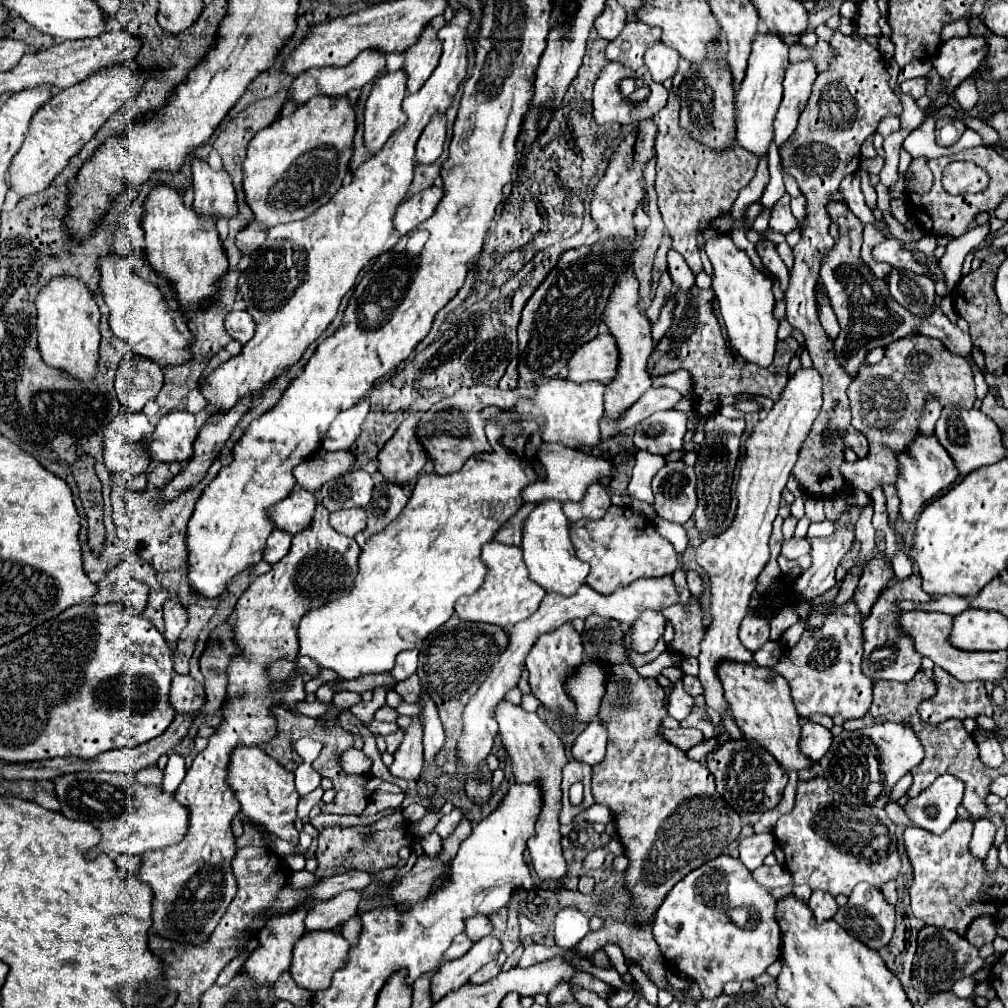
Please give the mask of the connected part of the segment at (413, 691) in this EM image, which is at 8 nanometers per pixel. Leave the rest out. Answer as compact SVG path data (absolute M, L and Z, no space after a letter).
M412 675L412 677L408 677L408 679L400 681L400 683L396 683L394 691L400 693L406 703L416 703L418 697L420 697L420 691L422 691L420 681L418 681L418 675Z

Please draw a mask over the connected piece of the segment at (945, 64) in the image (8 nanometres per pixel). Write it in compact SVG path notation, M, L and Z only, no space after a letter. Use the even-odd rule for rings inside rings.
M968 35L948 39L932 59L944 79L946 91L954 91L964 79L968 79L984 59L984 53L986 41L982 37Z

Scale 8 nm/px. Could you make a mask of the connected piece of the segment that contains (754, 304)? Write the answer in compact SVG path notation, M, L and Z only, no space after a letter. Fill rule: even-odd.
M728 235L710 239L704 249L714 267L712 289L720 305L720 315L728 329L732 349L736 349L746 361L768 367L772 363L778 343L778 319L774 315L776 299L772 295L772 279L768 279L760 269L756 269L750 257L742 249L738 249Z

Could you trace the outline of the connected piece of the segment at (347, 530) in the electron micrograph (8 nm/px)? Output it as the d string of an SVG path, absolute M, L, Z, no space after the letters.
M360 507L334 511L334 513L330 513L330 525L346 537L354 537L358 531L362 531L366 527L366 513Z

